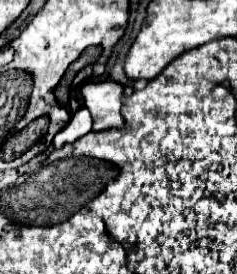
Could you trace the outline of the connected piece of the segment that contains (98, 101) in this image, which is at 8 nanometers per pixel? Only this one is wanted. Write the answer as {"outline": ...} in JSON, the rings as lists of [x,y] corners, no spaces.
{"outline":[[[114,80],[86,82],[80,90],[84,106],[90,110],[94,120],[94,130],[120,128],[124,122],[122,100],[126,86]]]}

